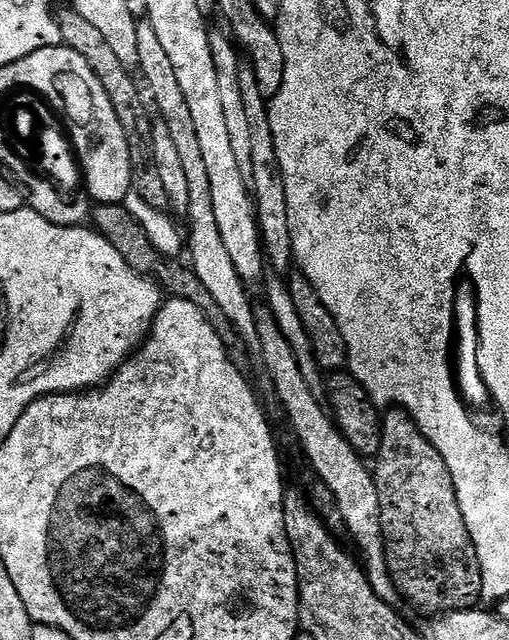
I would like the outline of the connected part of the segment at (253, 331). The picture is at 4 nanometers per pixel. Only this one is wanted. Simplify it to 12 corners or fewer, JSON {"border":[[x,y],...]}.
{"border":[[137,23],[138,72],[186,173],[187,259],[248,349],[257,311],[222,243],[174,65]]}

